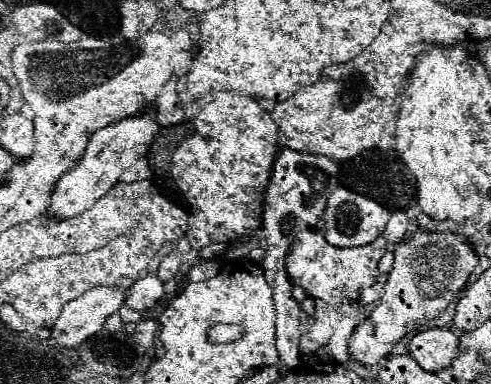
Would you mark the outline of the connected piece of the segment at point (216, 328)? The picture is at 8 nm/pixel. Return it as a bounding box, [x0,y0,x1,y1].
[207,324,245,344]

